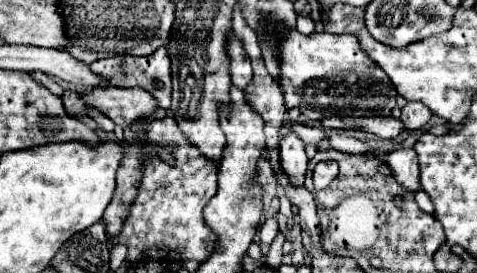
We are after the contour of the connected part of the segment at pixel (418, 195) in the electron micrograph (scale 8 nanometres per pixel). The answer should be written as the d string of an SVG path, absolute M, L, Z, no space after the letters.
M420 188L414 193L414 199L422 211L431 215L435 214L433 203L423 189Z

